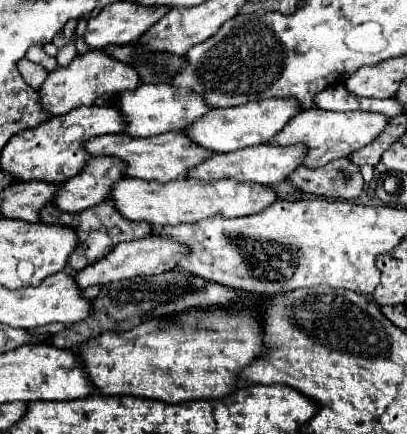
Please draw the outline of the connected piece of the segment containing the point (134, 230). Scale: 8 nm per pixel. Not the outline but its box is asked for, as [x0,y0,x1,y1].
[40,200,152,244]

